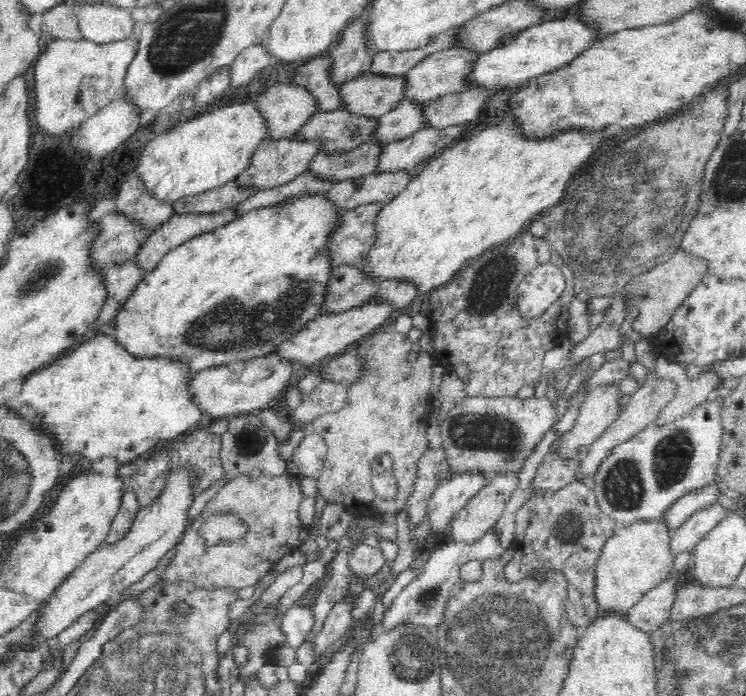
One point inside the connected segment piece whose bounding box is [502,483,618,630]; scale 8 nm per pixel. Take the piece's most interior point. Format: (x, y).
(564, 529)

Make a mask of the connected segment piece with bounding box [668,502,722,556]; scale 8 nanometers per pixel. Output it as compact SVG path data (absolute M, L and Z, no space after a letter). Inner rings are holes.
M717 502L688 516L679 528L669 534L670 553L674 556L680 552L691 553L696 542L704 537L720 518L722 518L722 506Z

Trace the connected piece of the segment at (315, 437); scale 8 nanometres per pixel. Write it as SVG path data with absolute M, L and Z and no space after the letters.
M318 433L306 434L294 448L292 460L299 467L301 474L318 479L323 471L326 454L327 444L324 437Z

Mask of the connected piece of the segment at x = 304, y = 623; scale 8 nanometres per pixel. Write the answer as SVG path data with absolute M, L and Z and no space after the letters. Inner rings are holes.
M292 606L277 620L278 631L282 633L282 644L295 650L305 642L314 622L311 610Z

